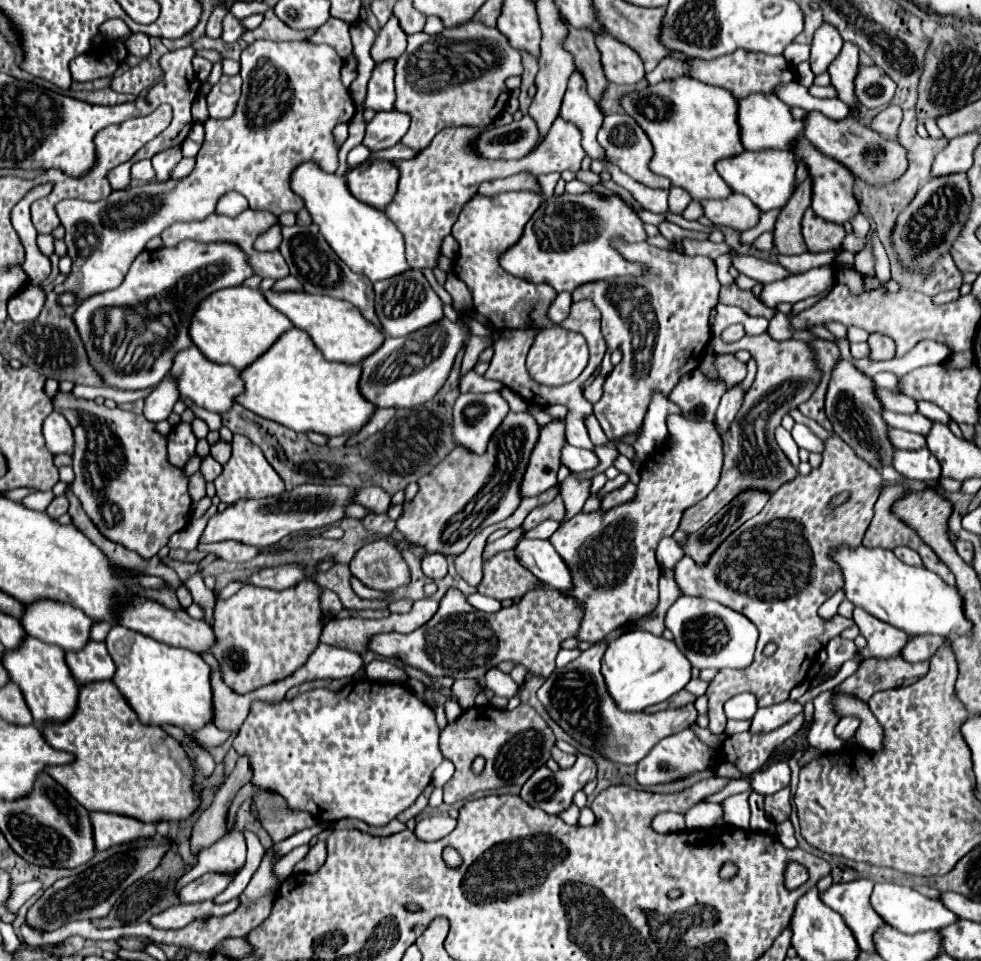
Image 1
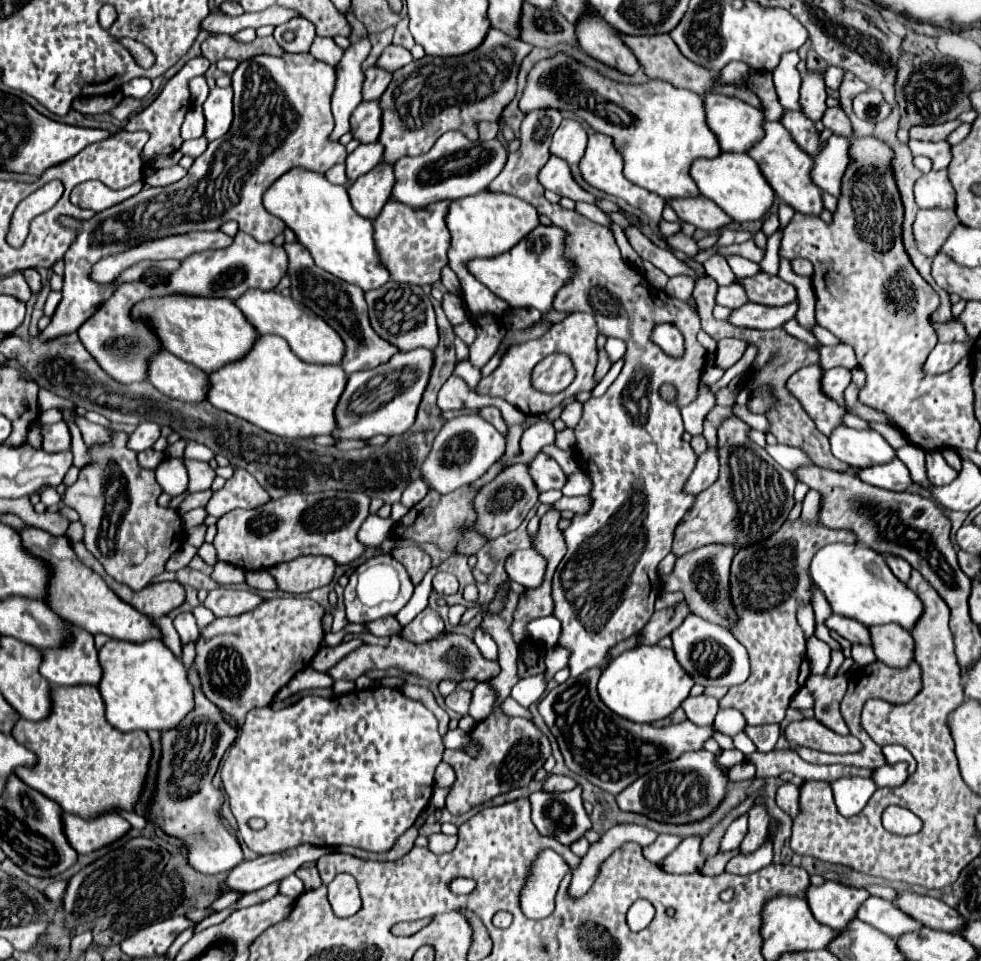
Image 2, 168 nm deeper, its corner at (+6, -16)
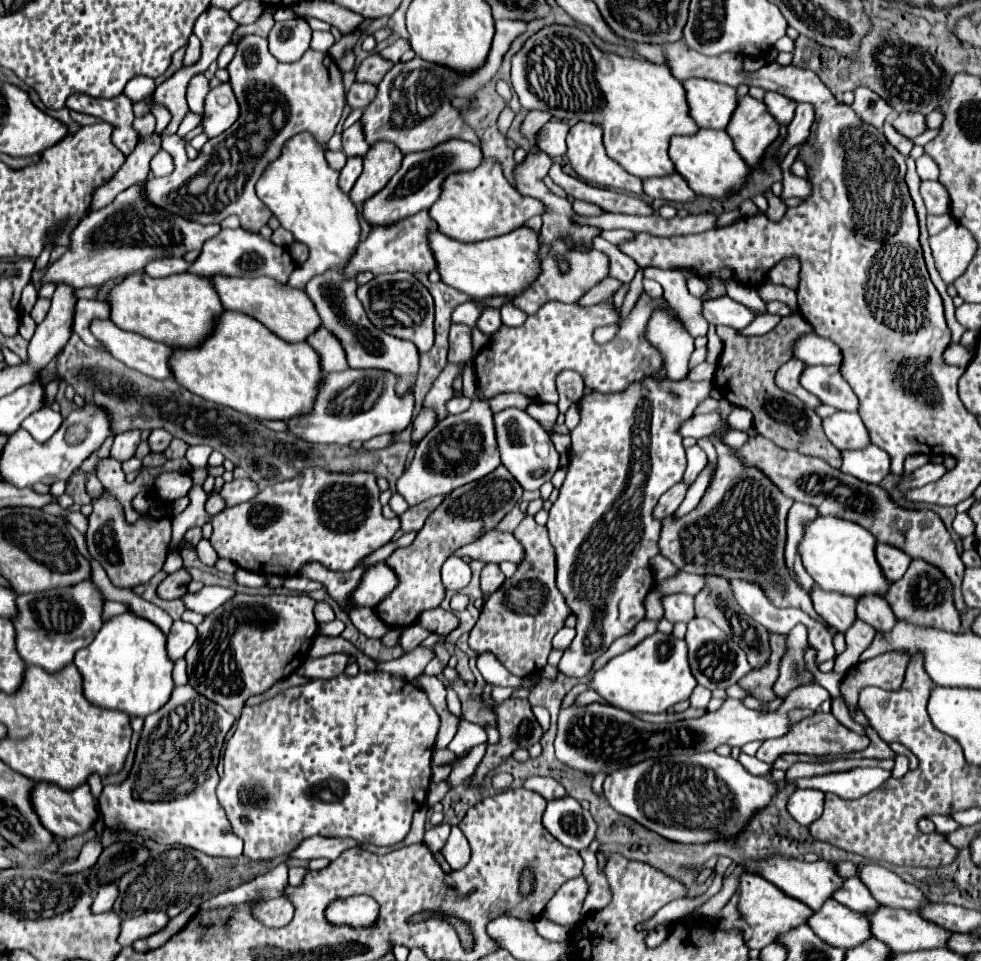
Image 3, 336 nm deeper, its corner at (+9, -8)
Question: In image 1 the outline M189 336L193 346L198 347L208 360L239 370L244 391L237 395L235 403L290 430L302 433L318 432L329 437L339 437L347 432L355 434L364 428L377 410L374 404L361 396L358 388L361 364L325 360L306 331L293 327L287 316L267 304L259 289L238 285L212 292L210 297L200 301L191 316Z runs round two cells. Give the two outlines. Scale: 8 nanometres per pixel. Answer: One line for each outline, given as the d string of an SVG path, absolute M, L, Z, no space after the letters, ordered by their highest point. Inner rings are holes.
M238 285L212 292L210 297L200 301L190 319L189 336L193 346L198 347L208 360L240 371L253 364L292 327L292 321L287 316L267 304L262 291Z
M292 327L278 337L269 350L263 352L253 364L240 370L244 391L237 395L238 403L254 414L267 418L295 430L296 432L318 432L333 437L345 433L355 434L364 428L377 408L361 396L358 383L361 375L361 364L334 363L325 360L322 352L314 346L310 336L301 328Z

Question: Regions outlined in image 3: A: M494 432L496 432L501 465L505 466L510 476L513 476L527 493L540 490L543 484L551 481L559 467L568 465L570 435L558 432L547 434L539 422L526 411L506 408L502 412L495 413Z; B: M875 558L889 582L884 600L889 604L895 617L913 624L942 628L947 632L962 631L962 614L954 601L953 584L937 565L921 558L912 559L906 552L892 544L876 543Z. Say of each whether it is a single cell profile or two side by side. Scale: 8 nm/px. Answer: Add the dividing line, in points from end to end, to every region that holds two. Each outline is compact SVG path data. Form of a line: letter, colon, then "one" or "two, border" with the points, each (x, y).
A: two, border (550, 435), (550, 440), (558, 453), (560, 466)
B: two, border (911, 558), (904, 573), (889, 585)

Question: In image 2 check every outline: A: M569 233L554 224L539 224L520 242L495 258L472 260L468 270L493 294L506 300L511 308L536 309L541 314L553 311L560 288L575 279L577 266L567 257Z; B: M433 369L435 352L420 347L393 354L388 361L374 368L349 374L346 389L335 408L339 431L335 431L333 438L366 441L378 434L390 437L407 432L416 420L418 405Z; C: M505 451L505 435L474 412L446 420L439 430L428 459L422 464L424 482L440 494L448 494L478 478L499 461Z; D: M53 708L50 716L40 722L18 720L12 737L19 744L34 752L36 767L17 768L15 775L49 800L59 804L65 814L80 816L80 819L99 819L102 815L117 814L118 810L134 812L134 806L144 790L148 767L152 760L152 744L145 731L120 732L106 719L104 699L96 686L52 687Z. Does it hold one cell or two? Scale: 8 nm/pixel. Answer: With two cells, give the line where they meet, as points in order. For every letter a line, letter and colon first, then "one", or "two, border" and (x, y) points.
A: one
B: one
C: one
D: one

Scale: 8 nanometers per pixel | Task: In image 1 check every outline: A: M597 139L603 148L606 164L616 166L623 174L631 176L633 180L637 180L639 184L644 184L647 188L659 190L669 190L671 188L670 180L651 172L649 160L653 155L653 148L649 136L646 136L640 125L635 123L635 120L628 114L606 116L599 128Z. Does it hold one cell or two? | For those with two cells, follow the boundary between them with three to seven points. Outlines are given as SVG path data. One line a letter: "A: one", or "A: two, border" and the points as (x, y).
A: one

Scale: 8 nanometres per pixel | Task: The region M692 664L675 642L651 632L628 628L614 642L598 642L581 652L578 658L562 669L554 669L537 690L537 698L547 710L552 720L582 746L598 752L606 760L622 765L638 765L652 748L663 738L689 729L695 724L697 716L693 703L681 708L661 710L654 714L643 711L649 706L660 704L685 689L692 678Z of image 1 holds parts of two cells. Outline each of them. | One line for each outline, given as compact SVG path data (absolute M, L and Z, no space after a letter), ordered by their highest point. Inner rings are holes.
M631 628L608 645L601 660L608 693L618 708L629 712L641 712L681 692L690 683L692 667L672 640Z
M608 642L595 643L564 668L554 669L537 690L537 698L552 720L582 746L598 752L599 756L606 757L606 760L615 764L638 765L660 740L695 724L699 714L693 703L654 714L647 714L645 711L629 712L618 708L608 693L601 671L601 660L608 645Z

